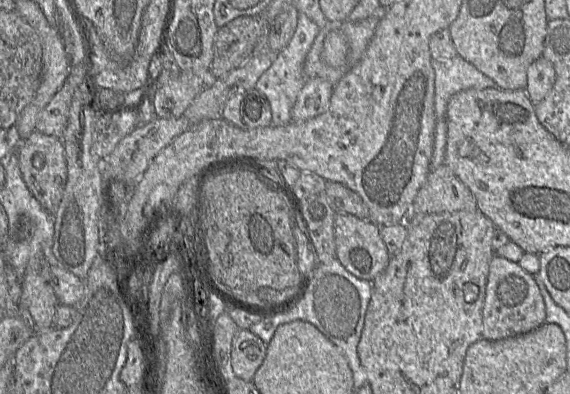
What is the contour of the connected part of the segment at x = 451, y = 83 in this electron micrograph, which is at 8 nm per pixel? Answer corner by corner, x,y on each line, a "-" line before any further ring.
460,56
448,60
431,58
435,72
435,130
430,171
444,164
447,142
447,103
455,93
470,89
495,88
495,82

